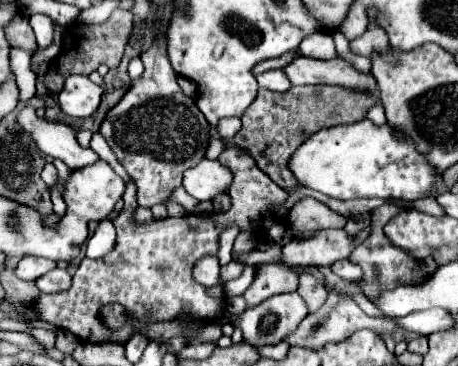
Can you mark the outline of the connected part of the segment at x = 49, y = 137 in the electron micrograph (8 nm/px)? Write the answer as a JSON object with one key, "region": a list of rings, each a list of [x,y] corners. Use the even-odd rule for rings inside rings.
{"region":[[[31,106],[19,112],[19,126],[33,136],[39,150],[45,156],[63,160],[71,170],[81,170],[99,160],[91,148],[83,148],[77,142],[77,132],[63,122],[47,122],[35,114]]]}

